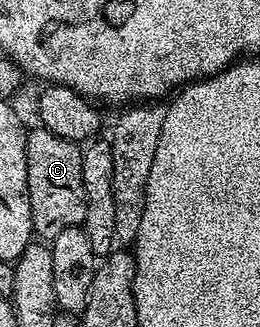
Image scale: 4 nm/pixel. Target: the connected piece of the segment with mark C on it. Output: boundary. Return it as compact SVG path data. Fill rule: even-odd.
M41 128L32 129L26 136L26 179L28 200L32 212L34 233L39 239L53 240L64 228L82 226L86 221L84 172L82 171L83 147L69 142Z

